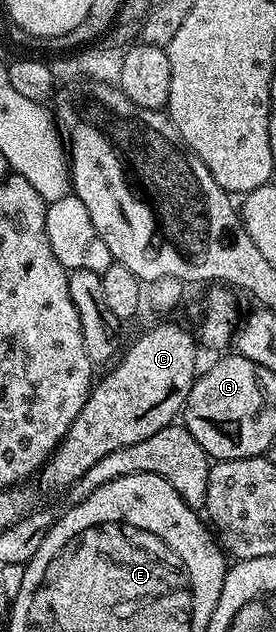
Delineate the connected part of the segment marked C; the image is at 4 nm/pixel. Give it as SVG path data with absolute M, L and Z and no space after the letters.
M157 324L127 348L124 349L125 357L123 352L108 369L110 372L94 383L89 400L83 402L83 410L79 410L61 444L41 468L39 481L43 487L69 488L99 459L114 454L115 450L142 442L172 425L182 415L187 394L199 372L199 344L194 333L192 336L177 324Z

